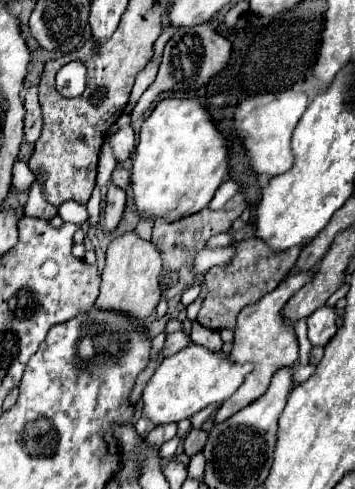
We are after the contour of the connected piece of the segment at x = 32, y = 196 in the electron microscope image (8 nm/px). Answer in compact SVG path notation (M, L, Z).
M37 172L35 180L33 180L31 188L29 188L29 200L27 200L25 208L23 208L23 212L25 212L25 216L43 216L43 218L49 220L49 218L57 216L57 208L45 200L43 180L45 180L45 176L41 176L41 172Z

